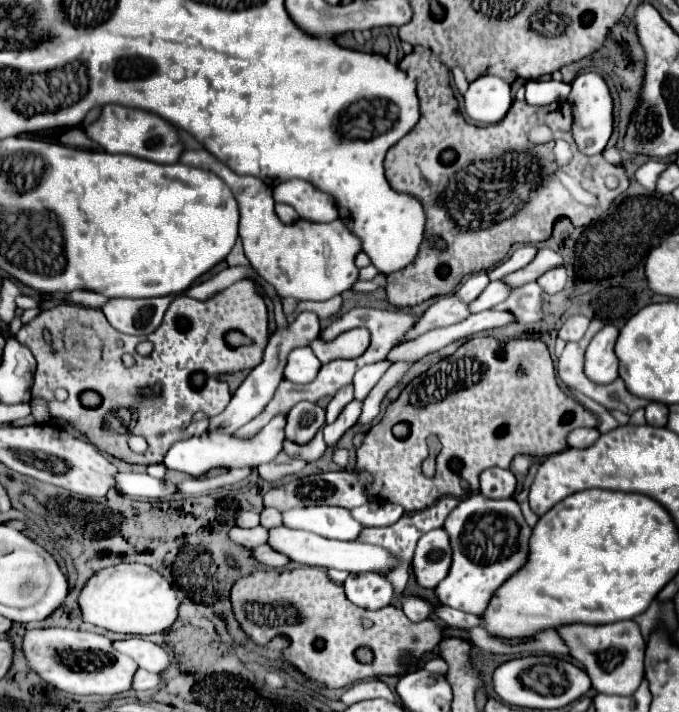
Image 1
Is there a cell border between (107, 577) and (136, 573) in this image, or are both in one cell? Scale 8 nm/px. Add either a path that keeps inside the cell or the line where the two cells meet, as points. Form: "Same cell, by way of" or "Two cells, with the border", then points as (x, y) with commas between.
Same cell, by way of (121, 579)

